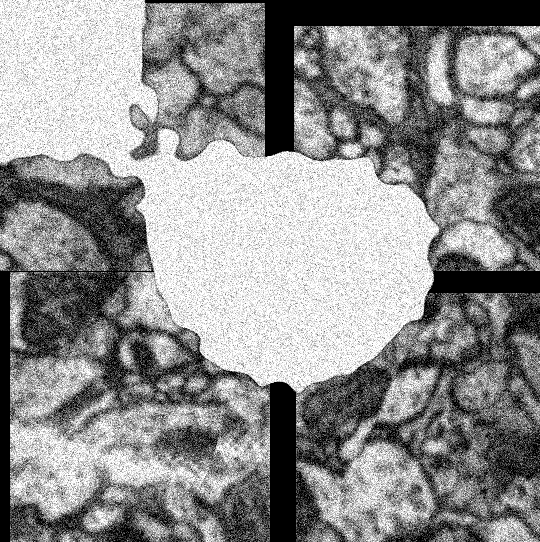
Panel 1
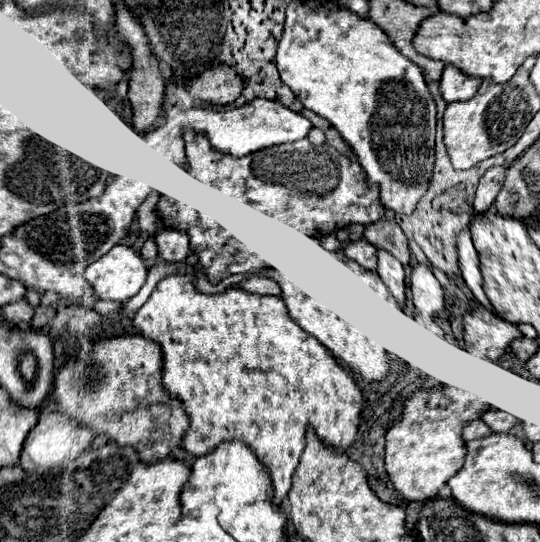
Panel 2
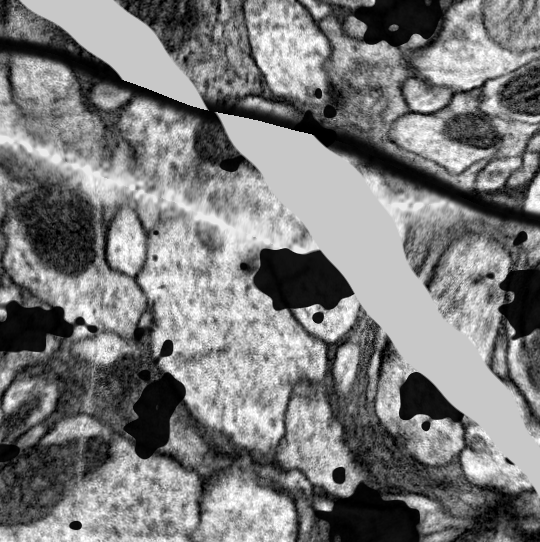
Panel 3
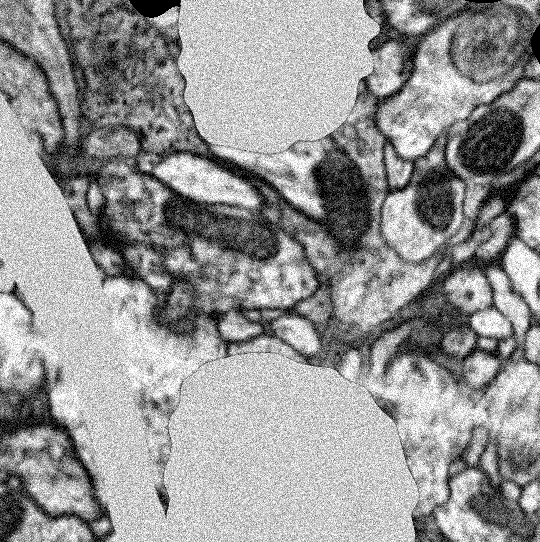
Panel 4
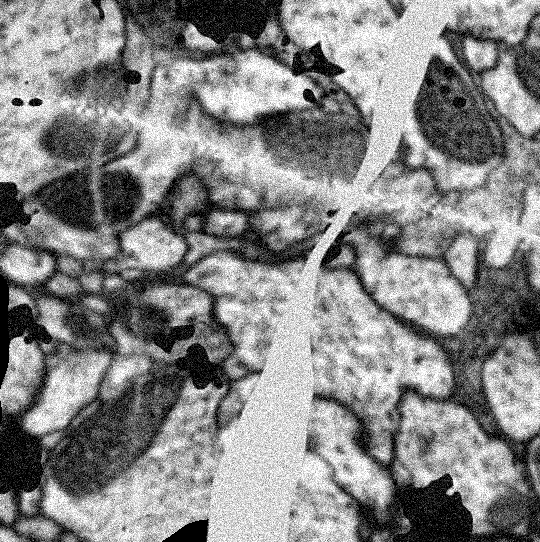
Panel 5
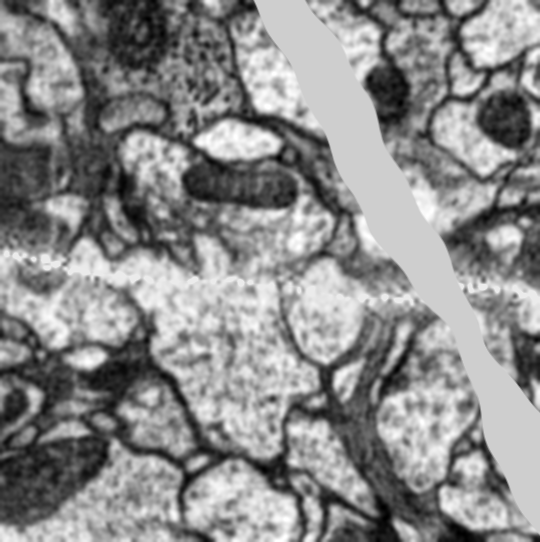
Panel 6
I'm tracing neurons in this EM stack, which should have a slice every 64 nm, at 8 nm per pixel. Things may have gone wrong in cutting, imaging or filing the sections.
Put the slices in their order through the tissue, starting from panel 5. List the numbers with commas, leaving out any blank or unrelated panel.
5, 2, 1, 4, 6, 3

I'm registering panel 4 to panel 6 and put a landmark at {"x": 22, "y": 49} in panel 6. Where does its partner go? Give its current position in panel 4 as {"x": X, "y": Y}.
{"x": 5, "y": 85}

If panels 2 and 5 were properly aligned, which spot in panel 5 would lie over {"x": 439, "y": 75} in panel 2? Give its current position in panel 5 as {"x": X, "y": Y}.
{"x": 459, "y": 46}

